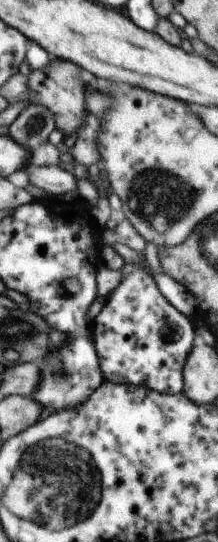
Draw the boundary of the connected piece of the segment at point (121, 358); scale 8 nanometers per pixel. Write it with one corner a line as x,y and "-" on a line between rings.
124,263
121,273
118,287
105,297
104,307
91,323
106,381
182,394
183,374
194,341
192,321
166,301
154,277
140,265

